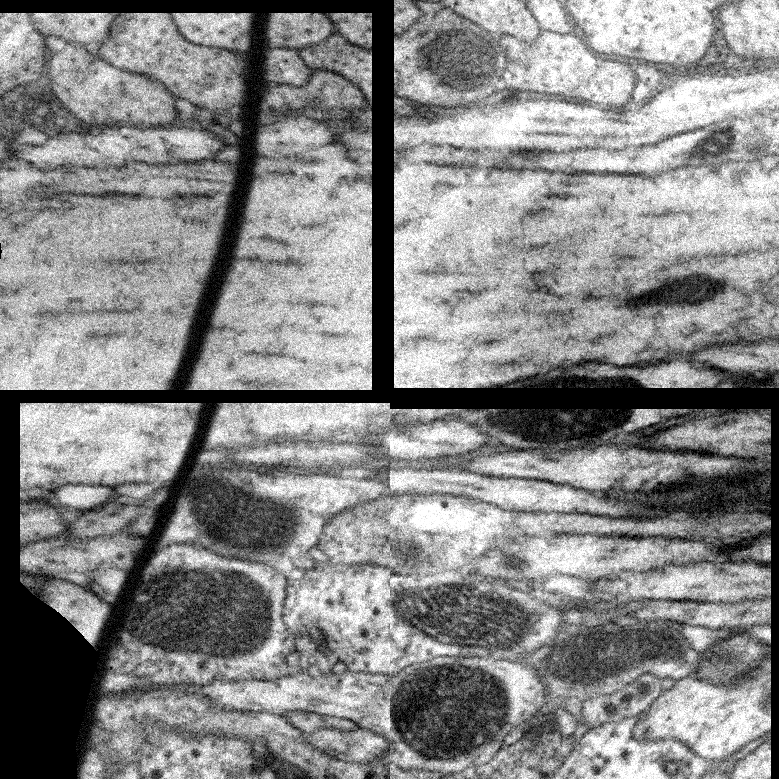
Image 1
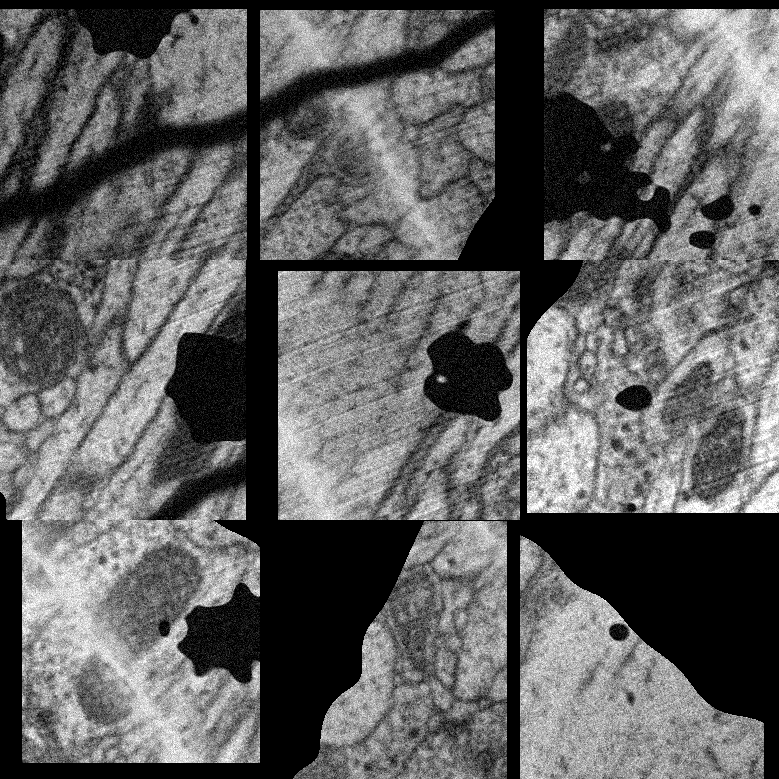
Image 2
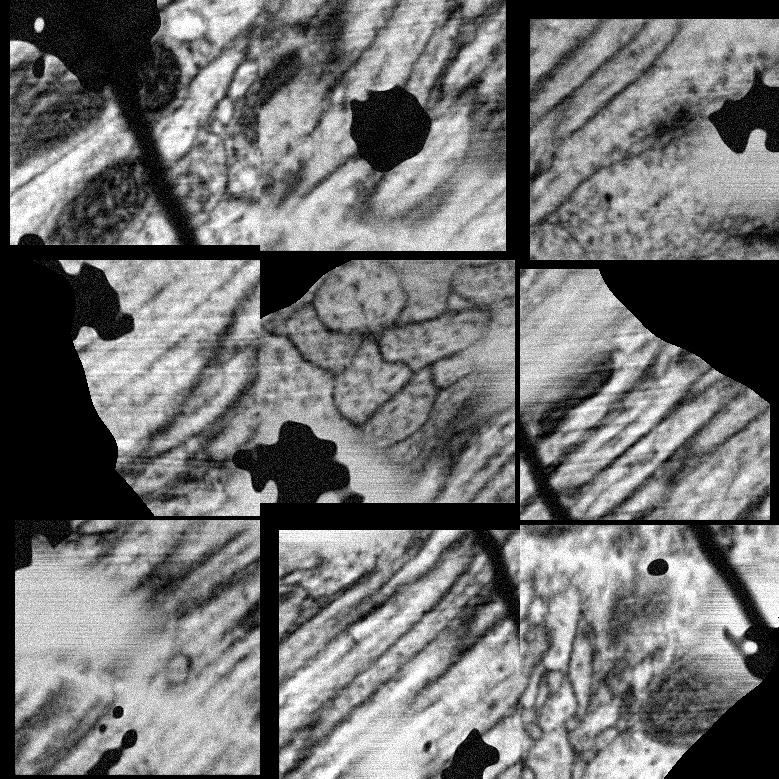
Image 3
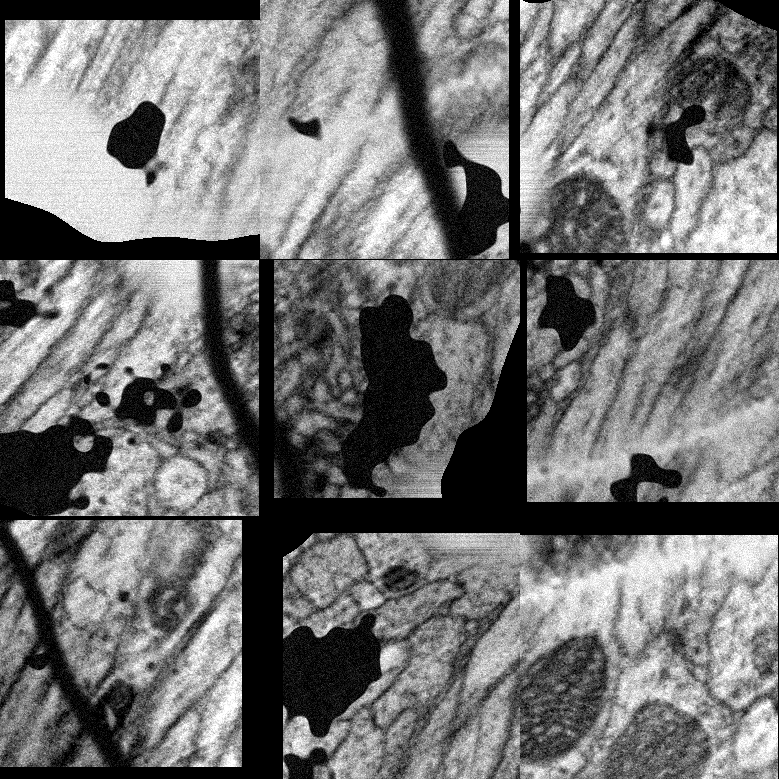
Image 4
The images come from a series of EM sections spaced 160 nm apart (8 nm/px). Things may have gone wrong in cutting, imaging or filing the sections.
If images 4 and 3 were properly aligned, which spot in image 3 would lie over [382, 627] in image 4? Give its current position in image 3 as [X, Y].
[488, 277]

